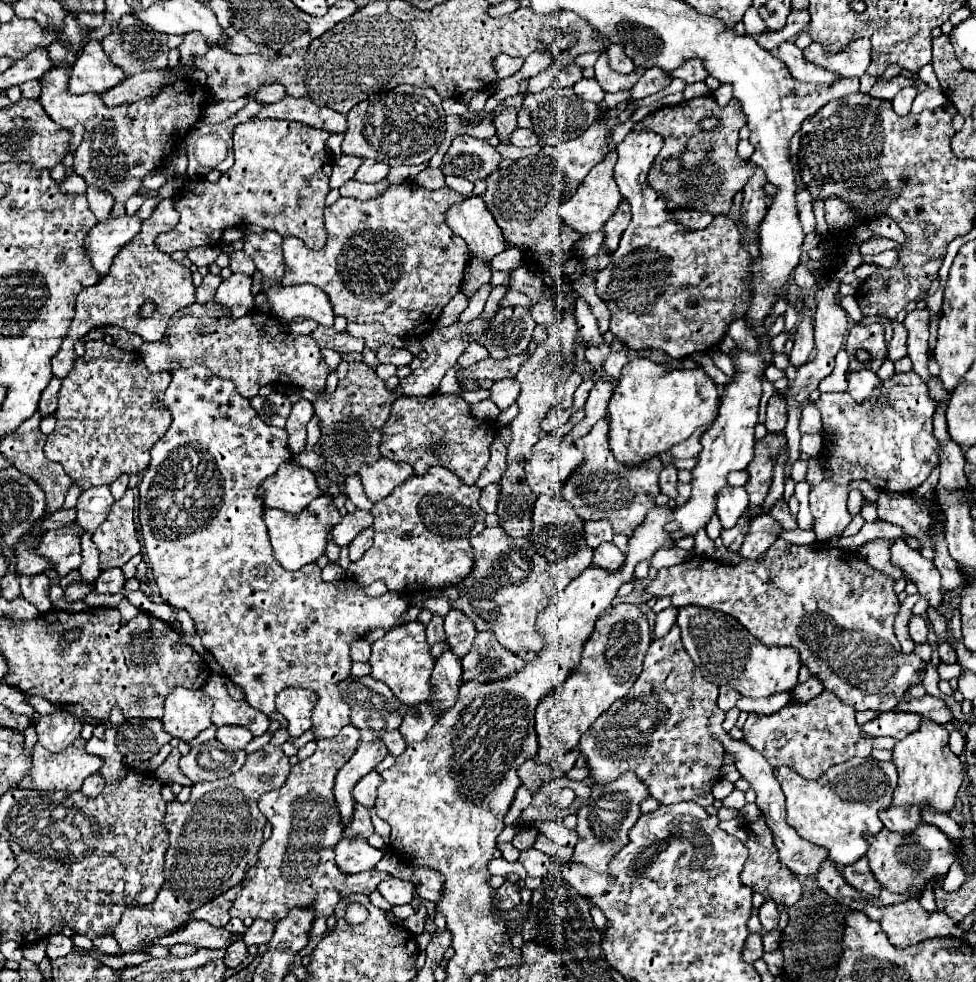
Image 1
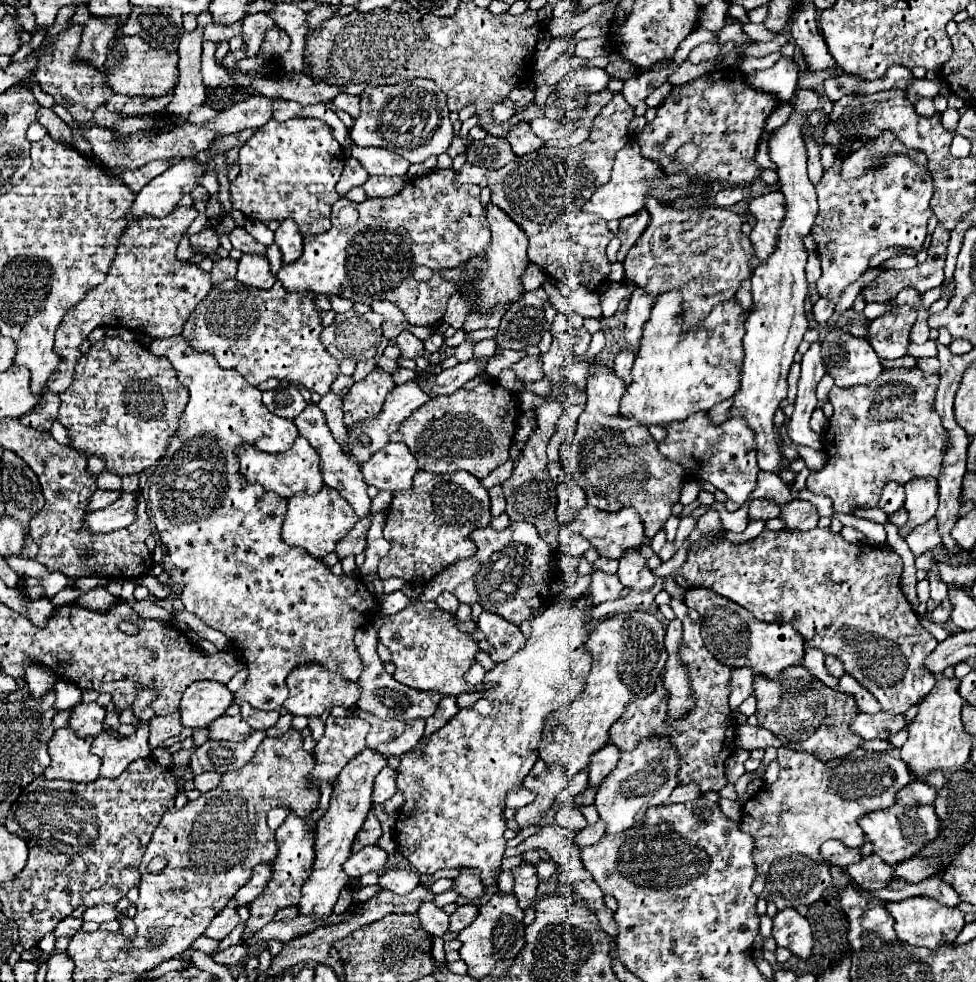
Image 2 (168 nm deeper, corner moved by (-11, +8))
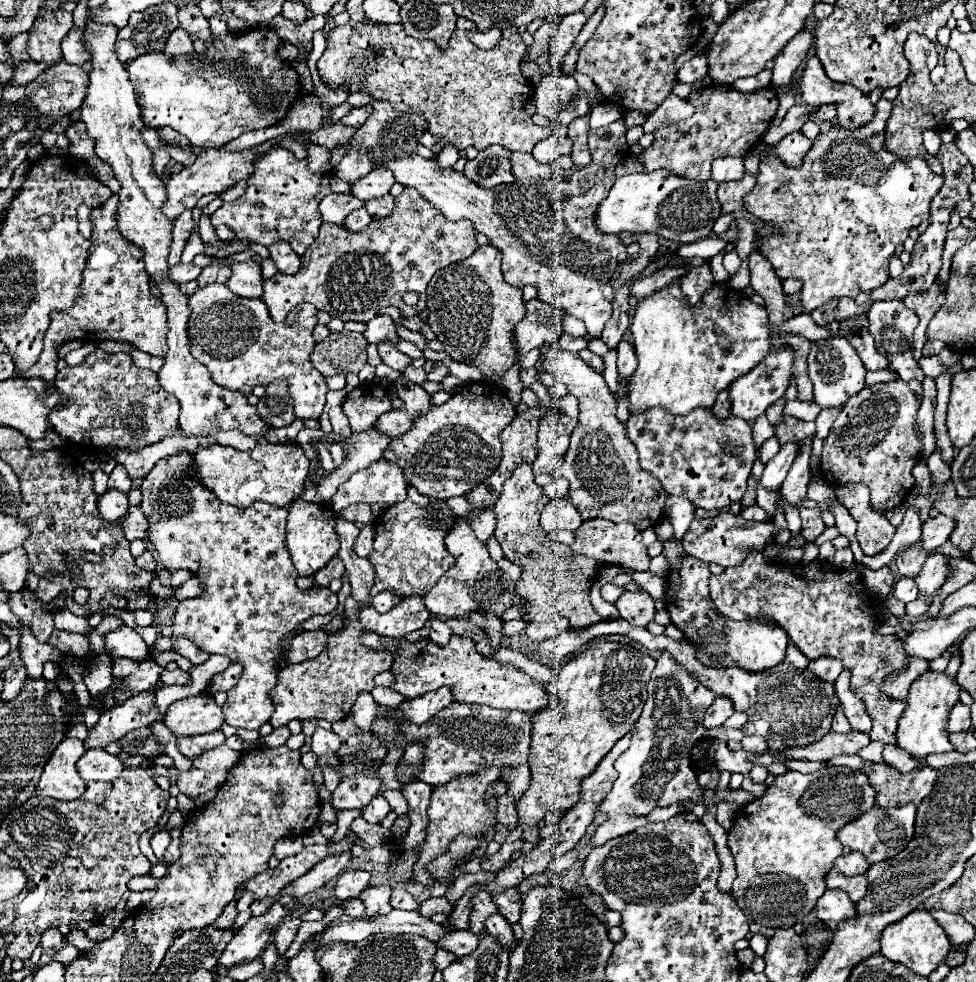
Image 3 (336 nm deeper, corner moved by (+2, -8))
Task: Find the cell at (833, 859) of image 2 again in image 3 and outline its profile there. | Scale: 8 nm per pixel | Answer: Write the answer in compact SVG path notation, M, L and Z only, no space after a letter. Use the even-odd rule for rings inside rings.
M851 852L847 856L839 856L835 860L835 866L845 874L845 876L855 876L855 874L865 874L871 864L865 860L861 852Z

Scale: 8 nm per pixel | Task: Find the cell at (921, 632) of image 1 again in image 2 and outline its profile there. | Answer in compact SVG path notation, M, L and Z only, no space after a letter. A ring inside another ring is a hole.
M946 600L946 602L938 604L938 606L930 612L930 620L936 622L936 624L944 624L944 622L950 618L950 610L952 610L952 604Z

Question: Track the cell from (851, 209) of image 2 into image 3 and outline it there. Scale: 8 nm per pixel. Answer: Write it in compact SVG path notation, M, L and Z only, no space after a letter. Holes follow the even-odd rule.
M879 100L875 104L875 116L863 128L843 128L833 122L827 134L819 134L813 140L811 150L805 154L799 168L787 166L775 154L767 154L761 160L757 184L745 196L743 208L757 220L765 222L755 234L757 248L773 264L777 276L801 278L801 302L805 310L815 310L829 300L843 296L857 296L881 286L889 278L889 258L893 256L897 244L901 244L913 226L919 226L929 218L929 204L933 196L943 186L943 176L931 172L923 158L901 160L885 148L885 124L893 102ZM785 174L795 174L785 182ZM851 174L851 176L847 176Z

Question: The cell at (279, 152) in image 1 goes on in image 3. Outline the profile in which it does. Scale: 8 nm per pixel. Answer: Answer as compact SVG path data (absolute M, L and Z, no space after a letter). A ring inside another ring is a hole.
M311 144L305 160L297 160L291 150L275 146L255 164L255 172L247 178L249 186L241 200L223 202L223 206L211 216L213 226L227 224L237 238L251 240L261 246L271 246L277 240L285 240L299 256L303 256L315 242L321 226L317 206L327 194L331 194L329 180L333 166L329 160L331 152L317 144Z

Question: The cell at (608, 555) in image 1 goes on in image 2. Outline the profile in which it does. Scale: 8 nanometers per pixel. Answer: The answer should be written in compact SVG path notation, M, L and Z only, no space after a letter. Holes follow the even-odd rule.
M630 548L630 552L624 552L624 556L618 558L616 574L620 582L632 590L650 590L656 582L656 576L646 566L646 560L638 552L638 548Z

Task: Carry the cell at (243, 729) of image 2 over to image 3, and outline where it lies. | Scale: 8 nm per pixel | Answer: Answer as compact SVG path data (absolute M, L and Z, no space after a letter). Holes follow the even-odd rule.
M221 730L211 732L211 734L199 734L199 736L185 736L185 738L177 738L177 746L179 752L183 756L187 756L189 760L201 756L203 752L219 746L225 742L225 734Z

